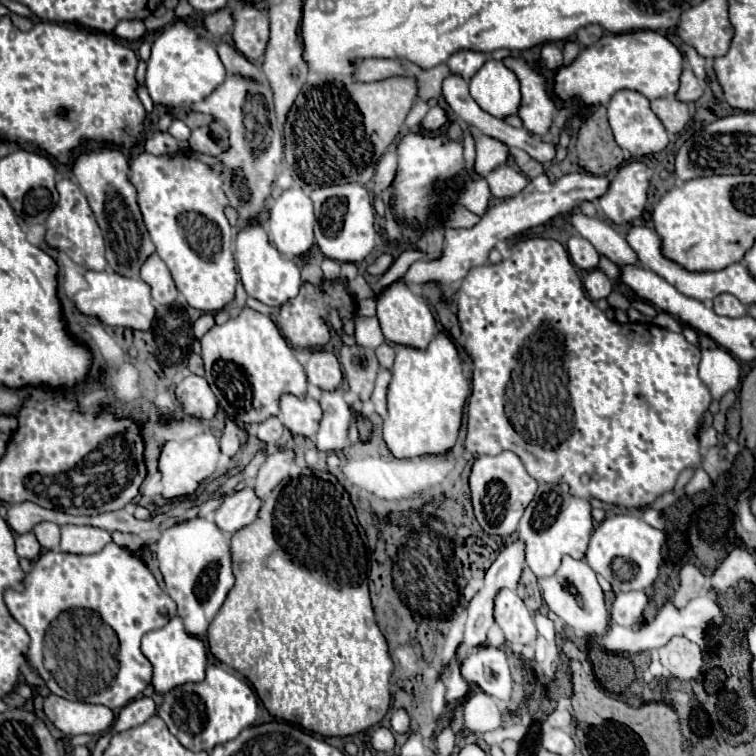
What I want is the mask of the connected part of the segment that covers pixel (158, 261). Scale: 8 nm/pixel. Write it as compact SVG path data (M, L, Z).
M157 253L149 255L147 261L141 265L141 279L145 283L149 283L151 297L161 305L171 305L179 295L167 265L163 263L163 259Z

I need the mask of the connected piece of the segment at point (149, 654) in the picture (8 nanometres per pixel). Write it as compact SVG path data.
M173 617L165 627L149 631L143 637L141 649L145 657L153 665L153 685L157 693L167 693L175 685L183 685L187 681L203 681L207 667L207 647L203 639L185 631L181 617Z

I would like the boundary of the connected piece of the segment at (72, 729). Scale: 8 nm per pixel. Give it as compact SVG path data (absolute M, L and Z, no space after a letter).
M49 695L43 703L43 711L47 719L63 731L67 737L83 735L83 733L103 733L107 731L115 717L113 711L105 705L89 705L79 701L67 701L57 695Z

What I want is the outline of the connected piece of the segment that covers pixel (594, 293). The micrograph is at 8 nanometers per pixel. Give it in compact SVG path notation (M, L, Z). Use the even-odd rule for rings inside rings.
M591 271L589 277L585 279L585 291L593 301L599 299L607 299L609 293L613 291L613 283L609 281L609 277L603 271Z

